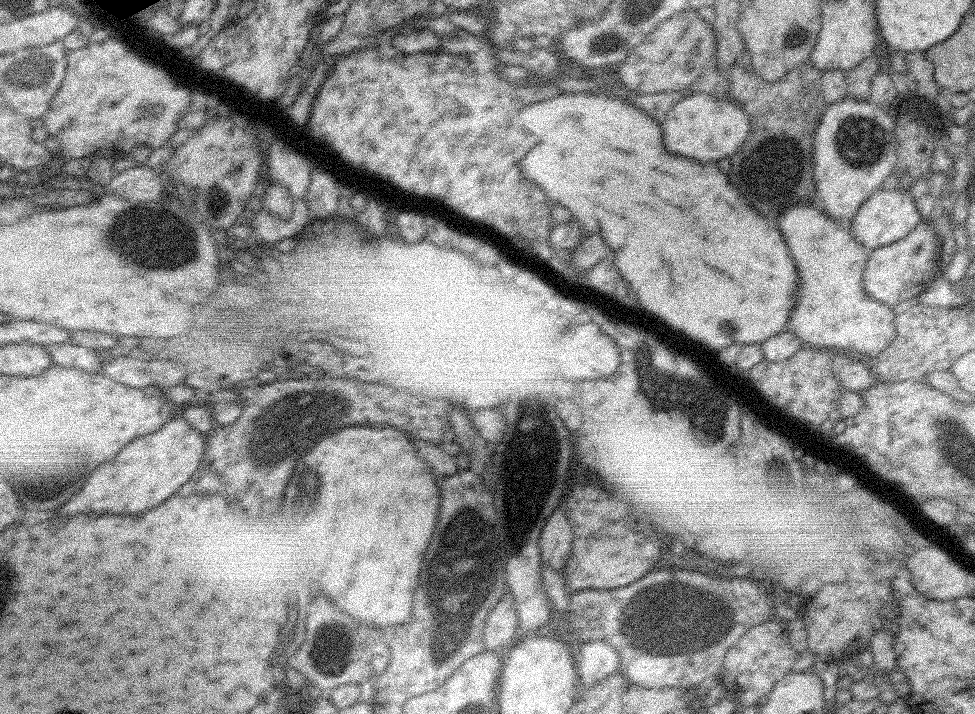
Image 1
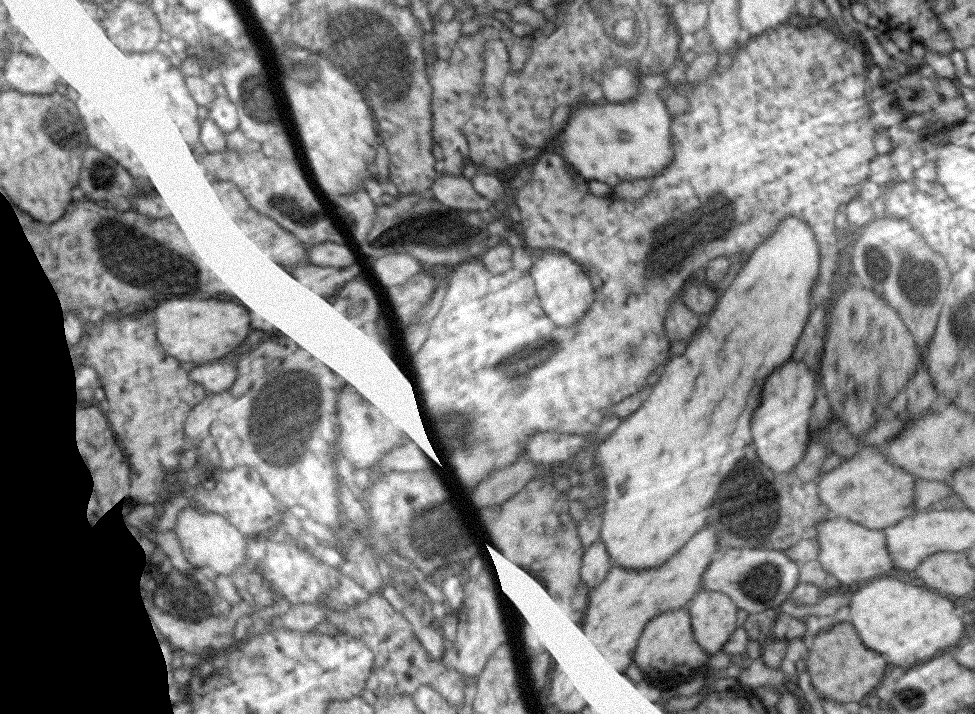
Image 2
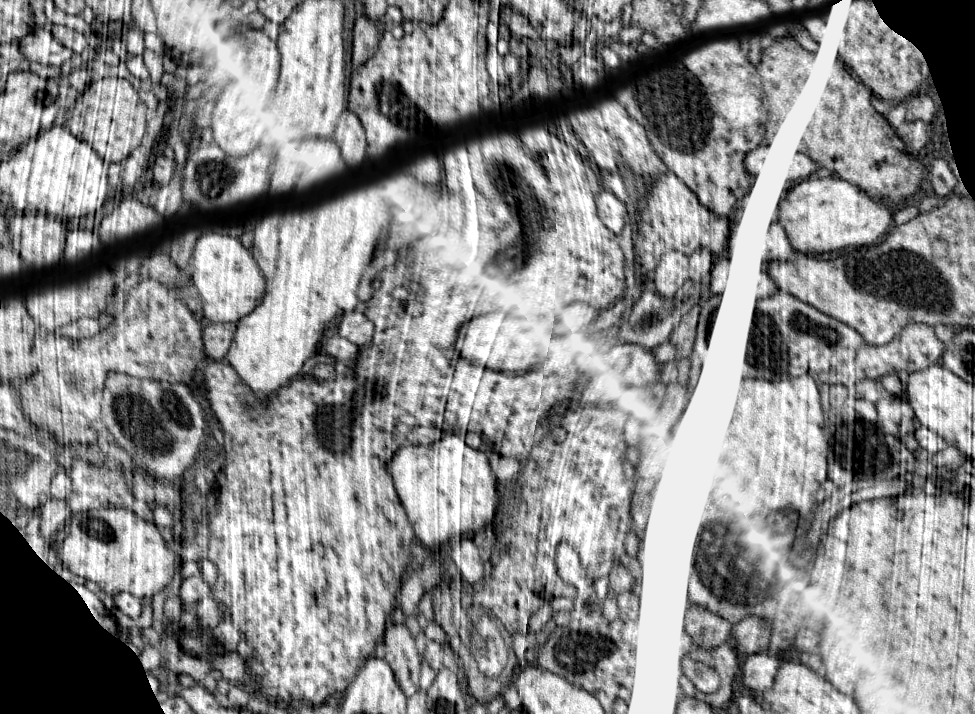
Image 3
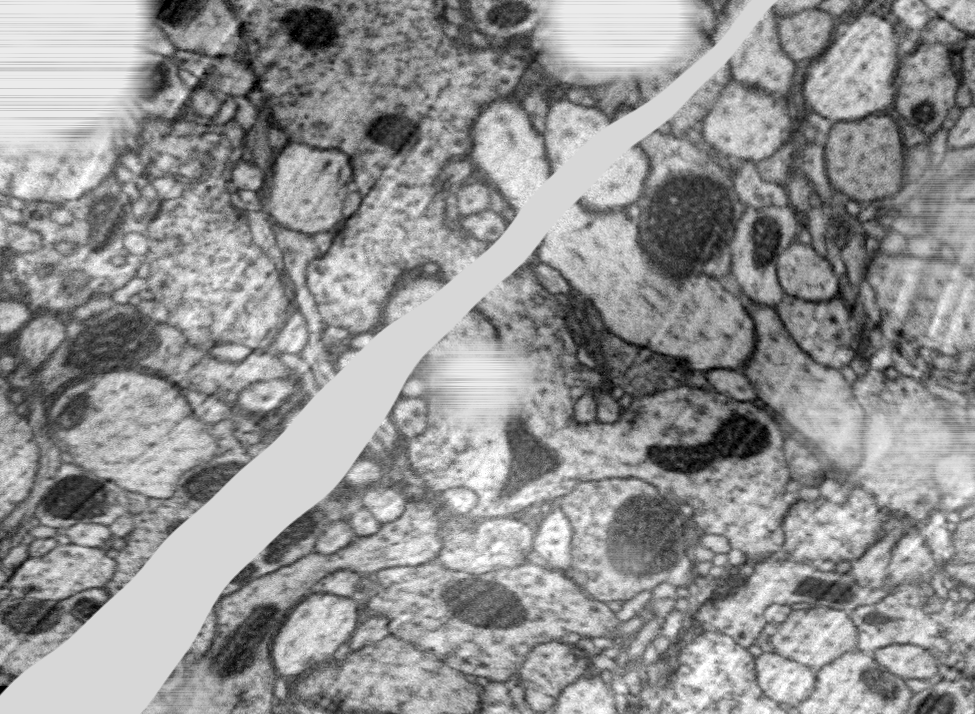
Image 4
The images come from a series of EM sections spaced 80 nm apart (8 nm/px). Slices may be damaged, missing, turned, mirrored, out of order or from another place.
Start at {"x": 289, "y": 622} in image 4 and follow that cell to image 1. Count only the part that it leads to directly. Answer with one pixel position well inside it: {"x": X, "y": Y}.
{"x": 536, "y": 692}

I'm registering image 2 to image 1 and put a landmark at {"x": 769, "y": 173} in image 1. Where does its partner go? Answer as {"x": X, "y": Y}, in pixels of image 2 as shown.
{"x": 749, "y": 502}

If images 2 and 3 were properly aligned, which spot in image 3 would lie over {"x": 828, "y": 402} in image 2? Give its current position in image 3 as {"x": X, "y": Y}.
{"x": 175, "y": 302}

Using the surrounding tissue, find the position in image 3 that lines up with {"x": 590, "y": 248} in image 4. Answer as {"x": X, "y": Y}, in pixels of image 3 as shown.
{"x": 312, "y": 271}

